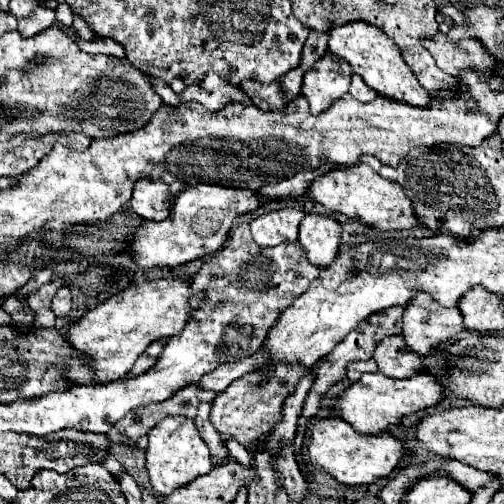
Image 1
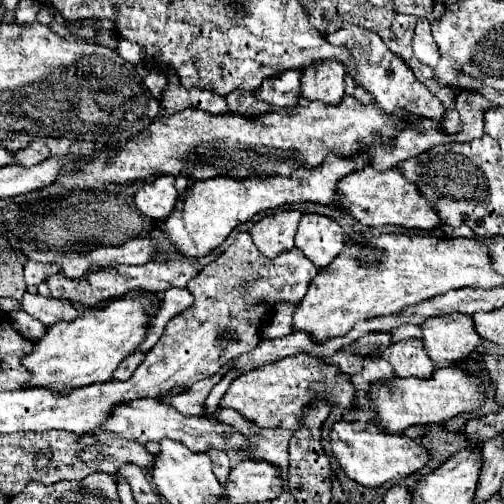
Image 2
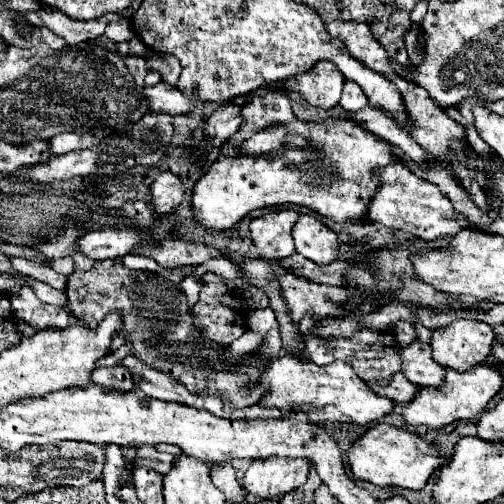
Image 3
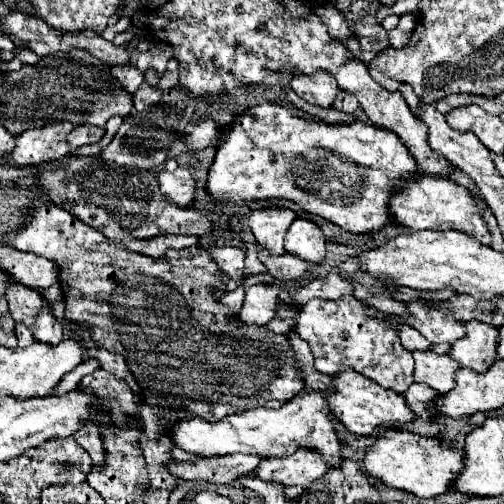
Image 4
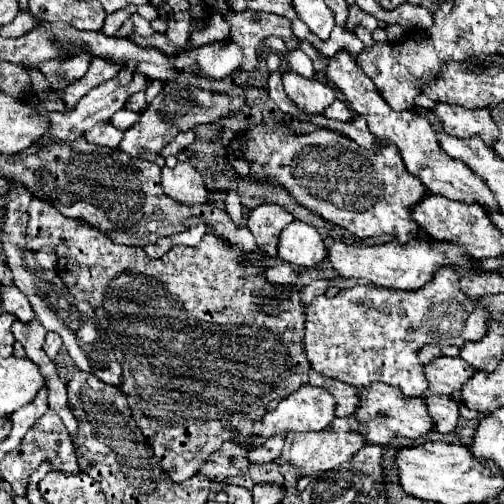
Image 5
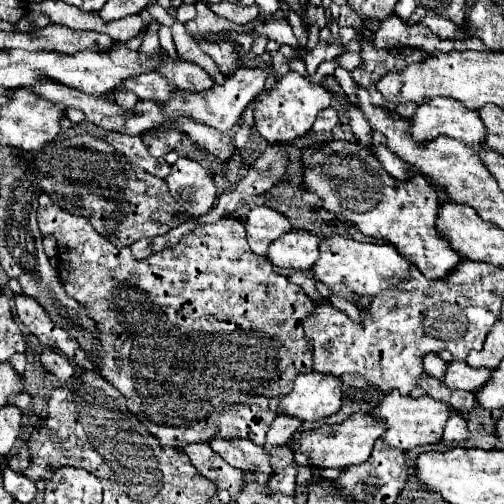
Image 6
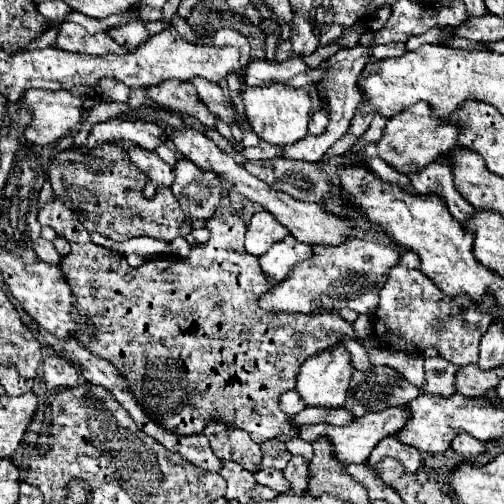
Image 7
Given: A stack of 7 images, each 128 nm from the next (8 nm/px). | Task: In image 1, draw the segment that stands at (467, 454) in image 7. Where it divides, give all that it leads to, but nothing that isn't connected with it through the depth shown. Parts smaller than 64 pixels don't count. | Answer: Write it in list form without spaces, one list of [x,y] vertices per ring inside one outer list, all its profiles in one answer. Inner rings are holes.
[[[368,360],[368,362],[352,362],[352,364],[348,364],[348,380],[350,380],[350,382],[356,382],[364,372],[378,372],[374,360]]]

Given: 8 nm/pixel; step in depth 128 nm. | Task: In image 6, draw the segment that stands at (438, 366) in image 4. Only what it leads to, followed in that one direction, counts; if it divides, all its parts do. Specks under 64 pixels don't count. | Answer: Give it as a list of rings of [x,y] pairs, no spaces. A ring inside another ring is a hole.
[[[454,360],[452,366],[448,366],[444,384],[448,388],[458,388],[458,390],[468,390],[468,392],[476,392],[478,388],[482,388],[488,380],[490,380],[490,370],[486,368],[470,368],[466,362],[458,362]]]

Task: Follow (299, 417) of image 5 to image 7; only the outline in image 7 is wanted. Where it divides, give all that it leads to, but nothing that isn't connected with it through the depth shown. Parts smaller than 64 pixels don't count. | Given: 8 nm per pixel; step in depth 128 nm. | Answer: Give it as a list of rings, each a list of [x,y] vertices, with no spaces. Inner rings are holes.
[[[332,344],[324,352],[308,358],[298,374],[298,384],[296,390],[300,392],[302,400],[308,406],[326,406],[326,408],[340,408],[346,402],[346,392],[348,384],[352,380],[352,358],[348,352],[344,352],[344,344]]]

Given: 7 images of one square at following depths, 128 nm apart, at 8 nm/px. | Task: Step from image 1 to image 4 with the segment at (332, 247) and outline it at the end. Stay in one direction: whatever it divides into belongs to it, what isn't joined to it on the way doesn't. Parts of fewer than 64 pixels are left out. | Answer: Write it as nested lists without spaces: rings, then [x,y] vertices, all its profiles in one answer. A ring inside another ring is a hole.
[[[296,218],[286,232],[284,248],[288,254],[300,256],[300,260],[320,264],[326,256],[326,238],[314,222],[306,218]]]

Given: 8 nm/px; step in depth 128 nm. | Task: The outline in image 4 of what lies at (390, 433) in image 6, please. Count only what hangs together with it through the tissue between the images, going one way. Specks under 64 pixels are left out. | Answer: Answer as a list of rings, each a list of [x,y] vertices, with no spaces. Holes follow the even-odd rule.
[[[352,370],[334,376],[334,384],[336,384],[336,392],[324,394],[332,406],[332,416],[338,418],[350,432],[354,432],[358,436],[372,436],[374,428],[378,428],[378,426],[406,424],[416,418],[414,412],[408,408],[404,394],[398,394],[394,390],[384,390],[374,380],[360,376]]]

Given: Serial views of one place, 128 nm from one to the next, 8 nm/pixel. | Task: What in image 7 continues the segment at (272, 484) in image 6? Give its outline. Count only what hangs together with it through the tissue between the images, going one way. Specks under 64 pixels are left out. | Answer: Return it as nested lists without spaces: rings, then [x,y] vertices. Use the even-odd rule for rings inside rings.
[[[292,456],[288,466],[284,468],[284,478],[292,484],[294,492],[306,492],[308,490],[308,480],[310,480],[310,470],[308,462],[302,456]]]

